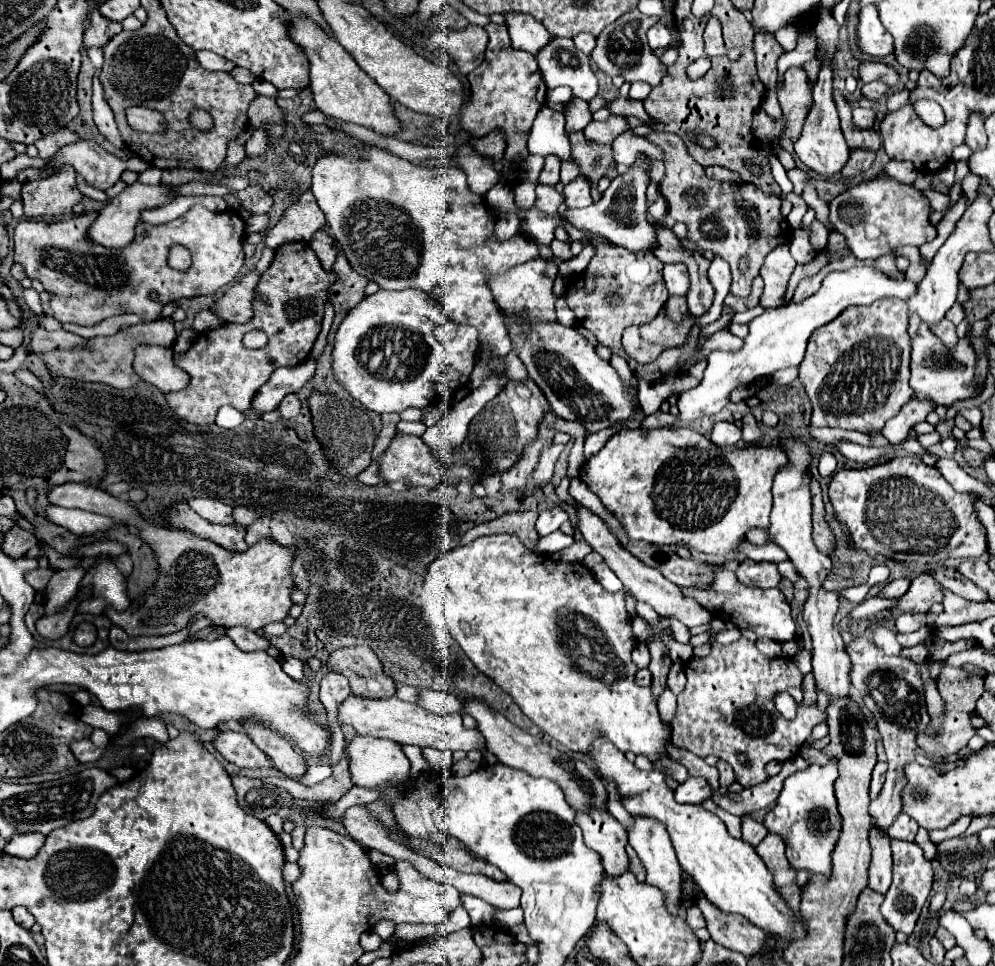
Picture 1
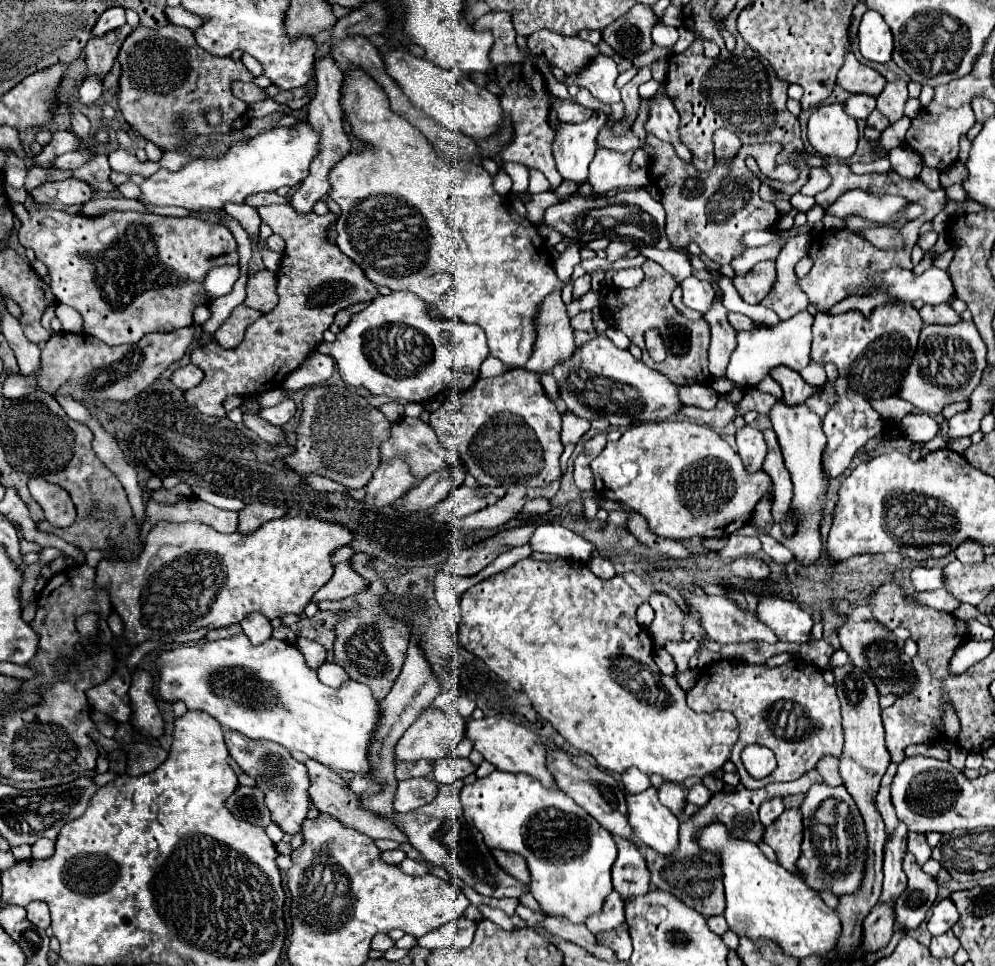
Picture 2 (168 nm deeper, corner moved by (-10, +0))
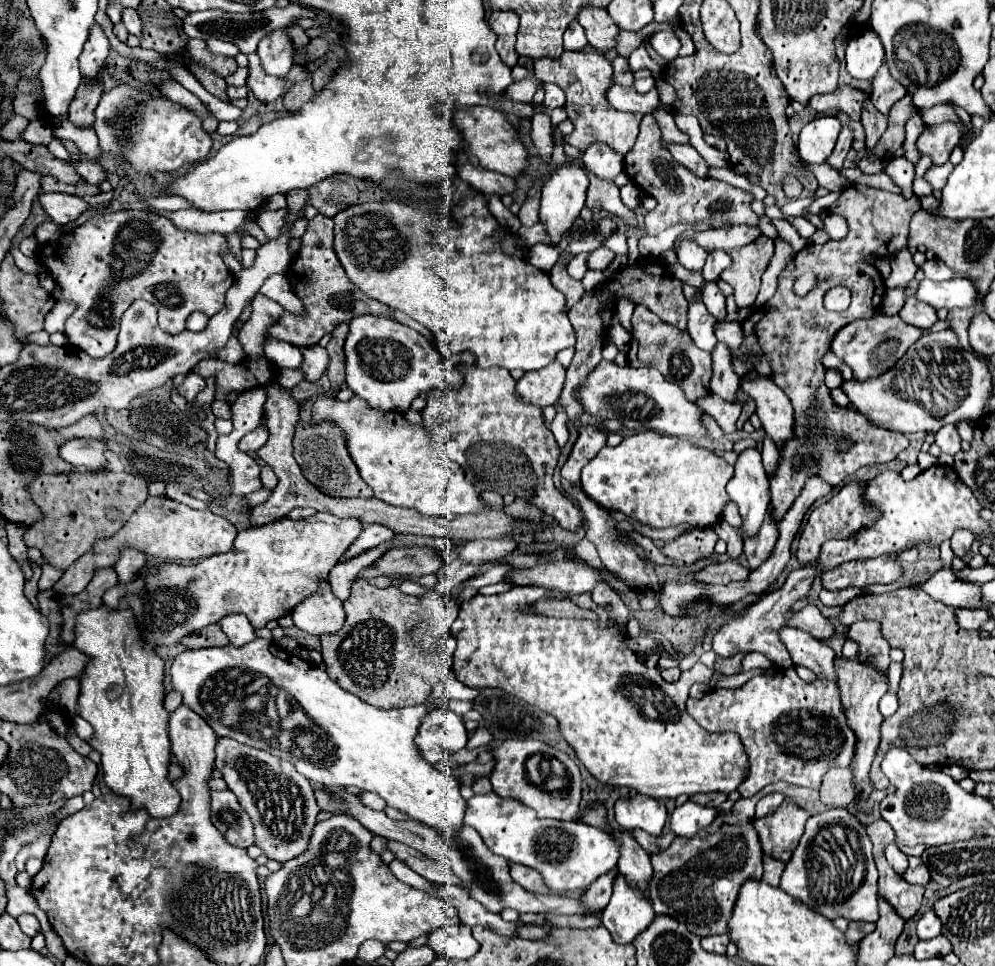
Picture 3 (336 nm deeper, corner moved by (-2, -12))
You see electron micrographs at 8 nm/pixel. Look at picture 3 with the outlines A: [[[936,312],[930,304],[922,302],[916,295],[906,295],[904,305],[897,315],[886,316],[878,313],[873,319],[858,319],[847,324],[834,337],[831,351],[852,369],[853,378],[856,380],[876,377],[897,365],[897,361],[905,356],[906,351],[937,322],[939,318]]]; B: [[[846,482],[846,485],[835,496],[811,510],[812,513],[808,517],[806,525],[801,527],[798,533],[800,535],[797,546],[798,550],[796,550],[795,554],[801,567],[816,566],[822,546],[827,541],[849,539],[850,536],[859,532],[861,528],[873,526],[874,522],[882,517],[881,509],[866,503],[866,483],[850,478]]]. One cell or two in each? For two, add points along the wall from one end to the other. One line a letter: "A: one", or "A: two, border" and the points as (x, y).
A: two, border (897, 314), (904, 321), (925, 330)
B: one

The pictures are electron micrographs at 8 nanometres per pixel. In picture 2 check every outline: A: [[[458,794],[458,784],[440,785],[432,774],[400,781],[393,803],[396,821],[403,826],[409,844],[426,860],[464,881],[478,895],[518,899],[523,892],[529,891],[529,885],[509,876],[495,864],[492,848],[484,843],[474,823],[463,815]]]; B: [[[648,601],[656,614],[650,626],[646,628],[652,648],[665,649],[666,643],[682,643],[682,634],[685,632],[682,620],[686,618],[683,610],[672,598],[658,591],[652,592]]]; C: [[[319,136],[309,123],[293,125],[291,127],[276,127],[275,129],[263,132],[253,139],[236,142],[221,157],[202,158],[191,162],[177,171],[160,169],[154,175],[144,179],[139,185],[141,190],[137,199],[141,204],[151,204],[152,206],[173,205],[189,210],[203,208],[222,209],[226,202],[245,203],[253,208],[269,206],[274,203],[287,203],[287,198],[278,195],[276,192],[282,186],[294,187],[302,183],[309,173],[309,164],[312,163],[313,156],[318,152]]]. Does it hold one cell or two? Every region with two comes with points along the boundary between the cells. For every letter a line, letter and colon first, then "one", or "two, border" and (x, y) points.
A: two, border (440, 785), (432, 801), (406, 813), (395, 813)
B: one
C: two, border (275, 191), (251, 193), (243, 202)

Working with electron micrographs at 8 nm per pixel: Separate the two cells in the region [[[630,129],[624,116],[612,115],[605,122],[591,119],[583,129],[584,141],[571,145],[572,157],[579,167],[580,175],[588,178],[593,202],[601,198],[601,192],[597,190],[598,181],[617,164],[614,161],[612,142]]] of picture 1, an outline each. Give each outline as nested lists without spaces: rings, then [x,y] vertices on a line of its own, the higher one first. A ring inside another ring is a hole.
[[[612,115],[605,122],[591,119],[590,123],[584,127],[583,132],[585,138],[594,140],[595,143],[610,144],[616,137],[630,129],[631,126],[624,116]]]
[[[585,138],[583,142],[571,145],[571,150],[580,175],[588,178],[593,202],[598,202],[601,198],[601,192],[597,190],[598,181],[617,164],[614,161],[612,143],[595,143],[594,140]]]

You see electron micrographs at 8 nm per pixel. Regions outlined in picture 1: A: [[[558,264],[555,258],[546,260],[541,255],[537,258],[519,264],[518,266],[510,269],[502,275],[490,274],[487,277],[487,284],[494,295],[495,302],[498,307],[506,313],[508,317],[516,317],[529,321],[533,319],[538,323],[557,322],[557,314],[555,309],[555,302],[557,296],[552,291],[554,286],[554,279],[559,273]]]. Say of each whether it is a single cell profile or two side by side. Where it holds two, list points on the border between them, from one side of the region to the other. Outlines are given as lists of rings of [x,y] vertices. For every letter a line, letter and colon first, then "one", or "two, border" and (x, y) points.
A: one

